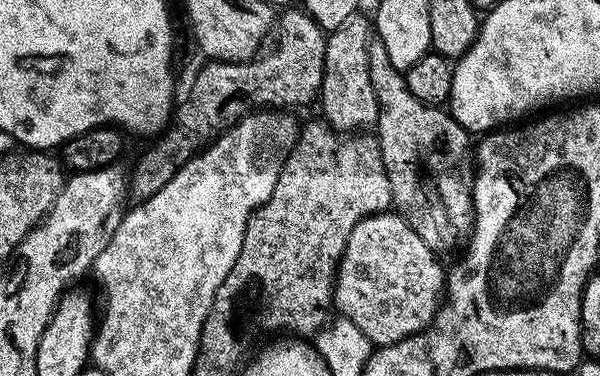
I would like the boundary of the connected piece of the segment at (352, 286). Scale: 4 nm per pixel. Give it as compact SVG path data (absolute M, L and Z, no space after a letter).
M399 213L363 218L350 232L336 267L334 306L339 317L353 321L376 348L421 334L436 319L446 294L446 270L436 258L437 251L431 250Z

